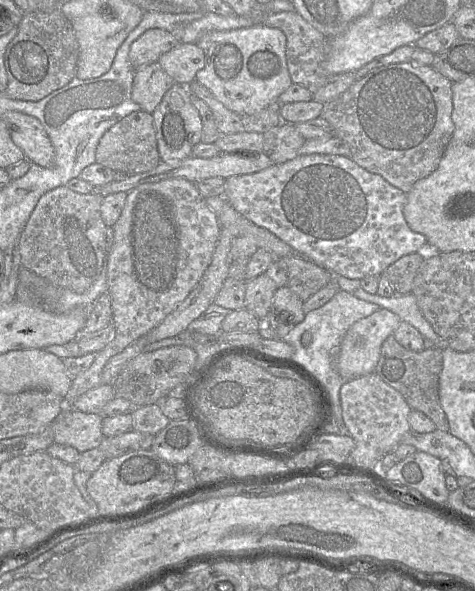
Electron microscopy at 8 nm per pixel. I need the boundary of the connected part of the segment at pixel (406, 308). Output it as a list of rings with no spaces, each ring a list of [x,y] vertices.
[[[362,287],[353,293],[357,298],[377,304],[380,308],[387,309],[395,313],[400,320],[414,326],[424,338],[432,341],[435,347],[445,349],[441,343],[440,337],[433,330],[429,322],[420,311],[416,297],[413,293],[395,294],[391,297],[382,297],[380,295],[366,292]]]

